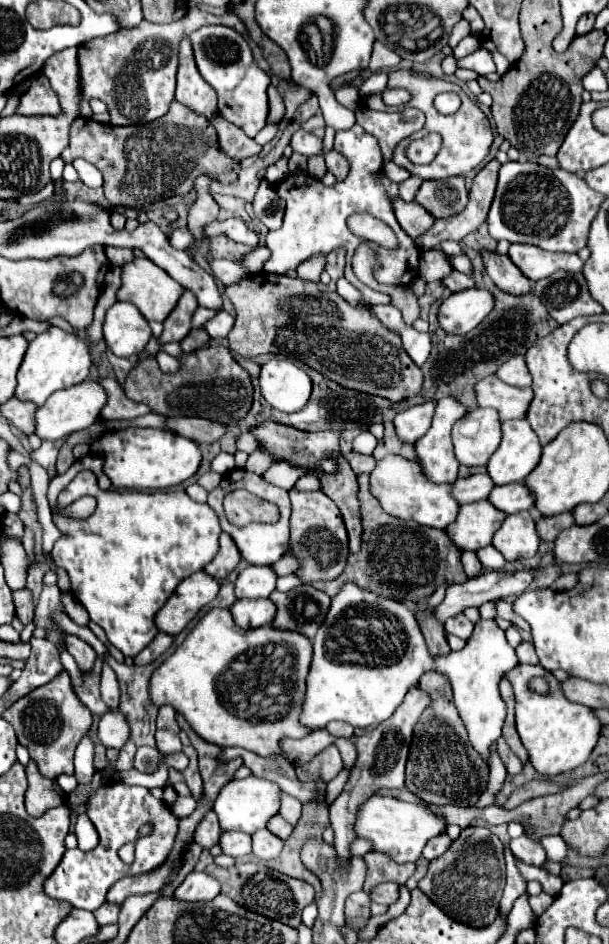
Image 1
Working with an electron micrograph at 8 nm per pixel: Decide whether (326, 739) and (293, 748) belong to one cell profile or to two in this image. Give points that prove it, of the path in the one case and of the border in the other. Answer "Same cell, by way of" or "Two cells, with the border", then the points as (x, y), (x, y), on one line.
Same cell, by way of (309, 748)

